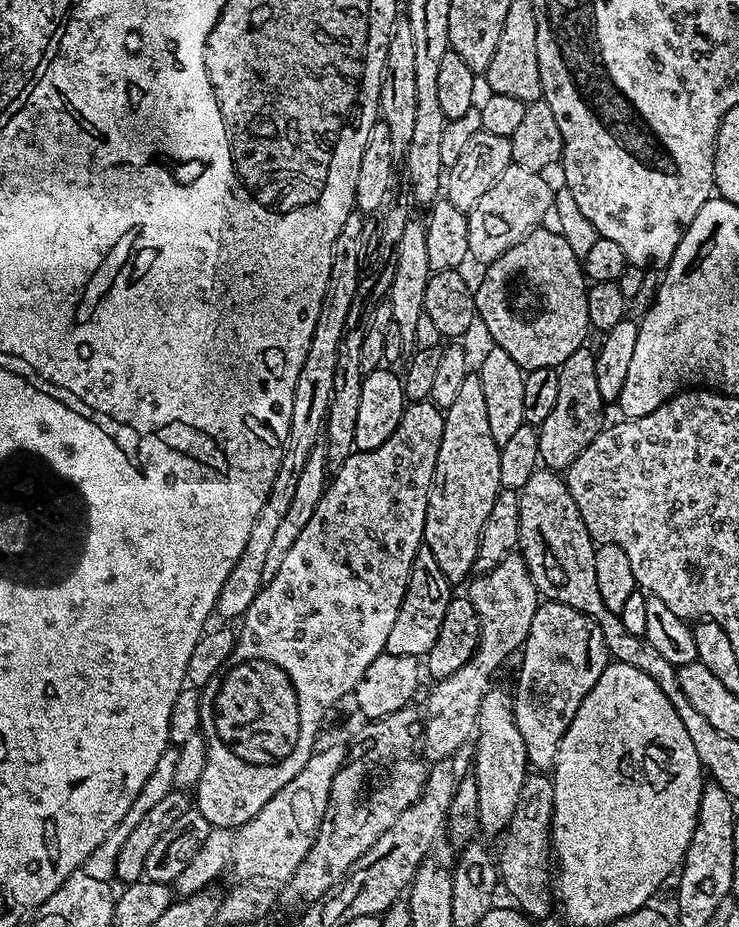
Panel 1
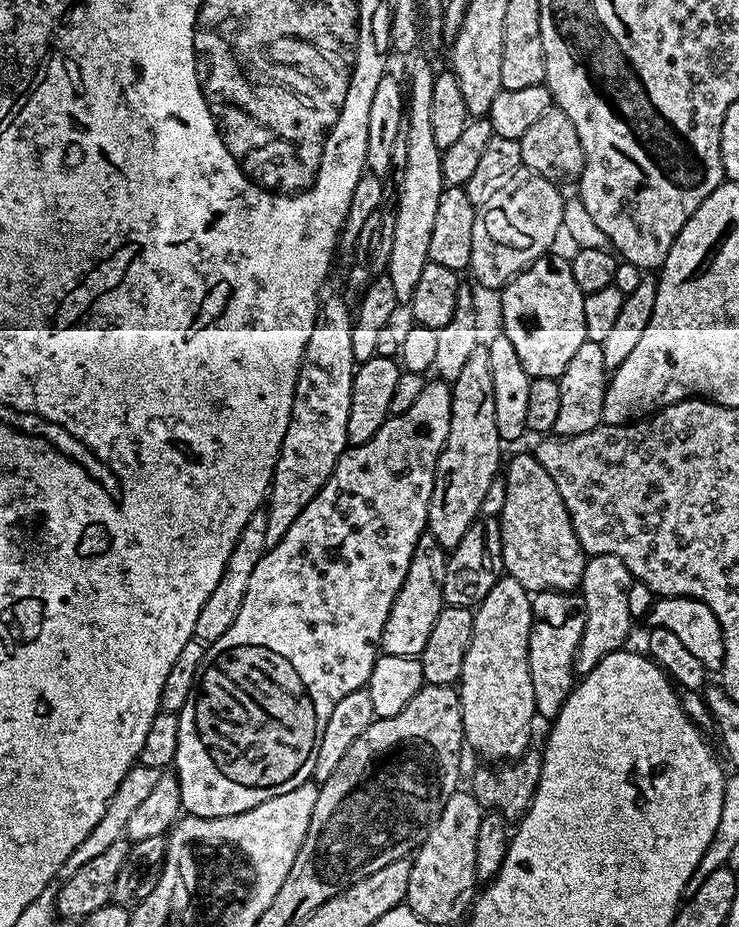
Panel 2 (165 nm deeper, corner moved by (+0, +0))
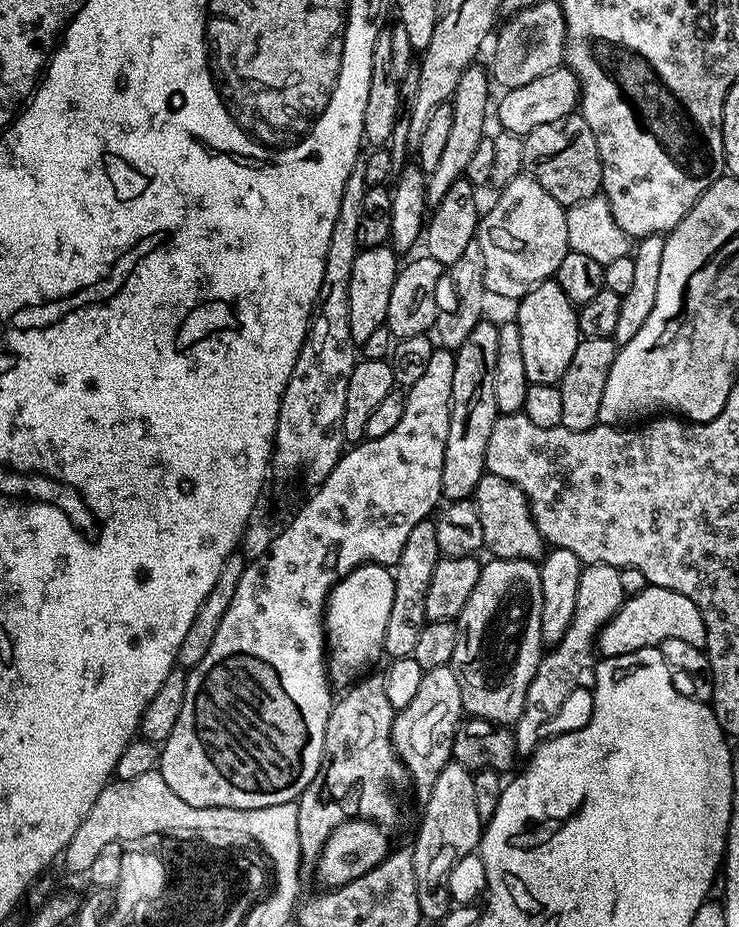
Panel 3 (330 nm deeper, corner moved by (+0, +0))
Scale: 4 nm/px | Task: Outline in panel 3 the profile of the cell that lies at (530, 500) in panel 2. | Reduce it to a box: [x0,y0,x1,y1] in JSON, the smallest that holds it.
[474,472,546,561]

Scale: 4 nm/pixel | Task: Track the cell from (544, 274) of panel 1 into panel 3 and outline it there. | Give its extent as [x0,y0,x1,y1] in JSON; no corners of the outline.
[514,279,582,385]

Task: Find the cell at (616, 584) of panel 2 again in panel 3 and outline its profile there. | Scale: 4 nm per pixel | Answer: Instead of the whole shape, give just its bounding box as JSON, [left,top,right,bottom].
[514,564,625,758]

